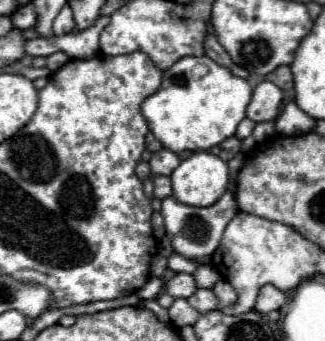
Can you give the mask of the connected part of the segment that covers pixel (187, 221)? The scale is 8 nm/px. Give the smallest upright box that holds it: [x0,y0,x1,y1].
[162,155,244,265]

